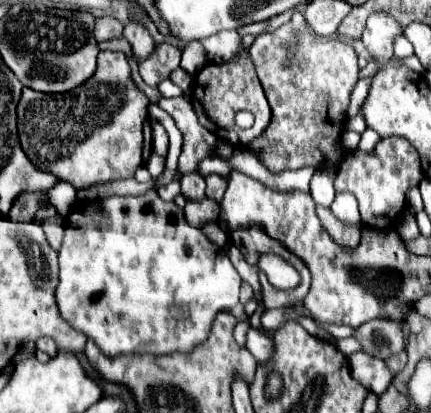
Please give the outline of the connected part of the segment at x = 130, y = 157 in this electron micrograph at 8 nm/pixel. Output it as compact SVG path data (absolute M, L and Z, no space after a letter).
M100 51L96 73L88 83L76 87L74 91L58 95L46 95L34 89L22 91L22 99L18 103L20 145L28 155L38 153L40 169L60 175L62 181L68 181L74 189L110 183L116 179L128 179L140 165L146 165L152 155L149 105L148 97L132 81L126 55L114 51Z

